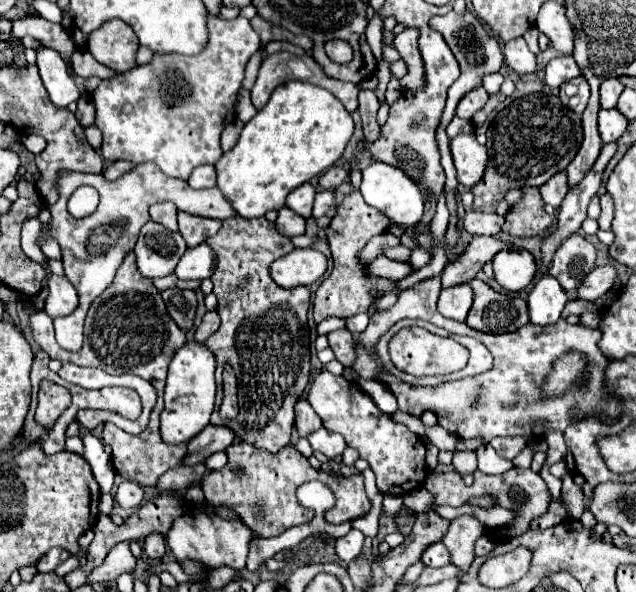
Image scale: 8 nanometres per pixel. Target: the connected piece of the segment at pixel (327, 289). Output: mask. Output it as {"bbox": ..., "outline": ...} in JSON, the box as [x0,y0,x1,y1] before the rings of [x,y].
{"bbox":[313,192,395,322],"outline":[[[351,192],[337,206],[337,212],[335,212],[335,216],[327,228],[327,238],[329,238],[329,246],[331,246],[331,254],[333,254],[333,270],[327,276],[327,280],[323,280],[315,292],[315,300],[313,300],[315,322],[321,322],[323,318],[329,318],[329,316],[349,318],[349,316],[355,316],[359,312],[367,312],[371,306],[371,294],[369,294],[371,288],[377,288],[379,292],[395,290],[393,280],[367,278],[365,266],[359,264],[359,252],[365,246],[365,242],[375,234],[387,232],[389,226],[391,226],[389,218],[383,216],[377,208],[369,206],[363,200],[361,192]]]}

